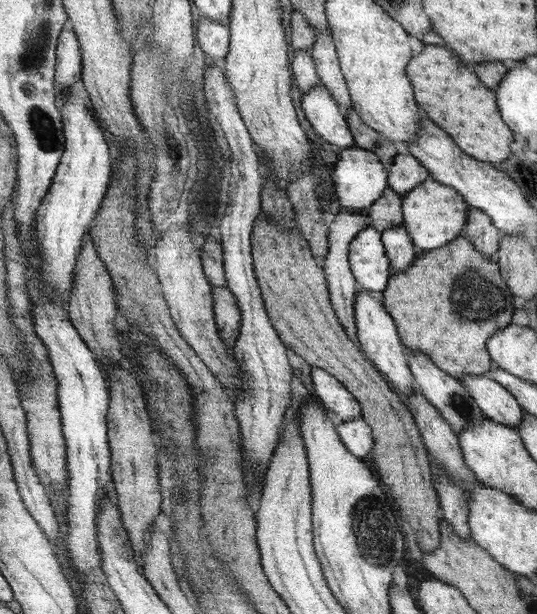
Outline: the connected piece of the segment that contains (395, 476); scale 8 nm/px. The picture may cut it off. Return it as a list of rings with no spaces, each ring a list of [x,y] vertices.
[[[262,212],[255,222],[252,234],[252,250],[254,270],[261,288],[261,293],[268,315],[274,328],[287,348],[303,357],[312,368],[318,367],[335,376],[359,401],[363,408],[363,419],[373,428],[375,448],[371,456],[376,456],[374,464],[380,480],[386,484],[392,496],[400,505],[401,513],[408,522],[418,543],[426,550],[433,551],[441,545],[441,518],[443,508],[440,504],[439,493],[436,490],[433,474],[433,459],[423,441],[419,425],[415,421],[409,406],[397,392],[394,392],[388,379],[378,371],[364,352],[360,344],[352,340],[343,324],[336,315],[332,305],[331,293],[327,283],[327,273],[322,263],[316,259],[311,244],[301,234],[300,228],[286,230],[271,221],[268,214]]]

